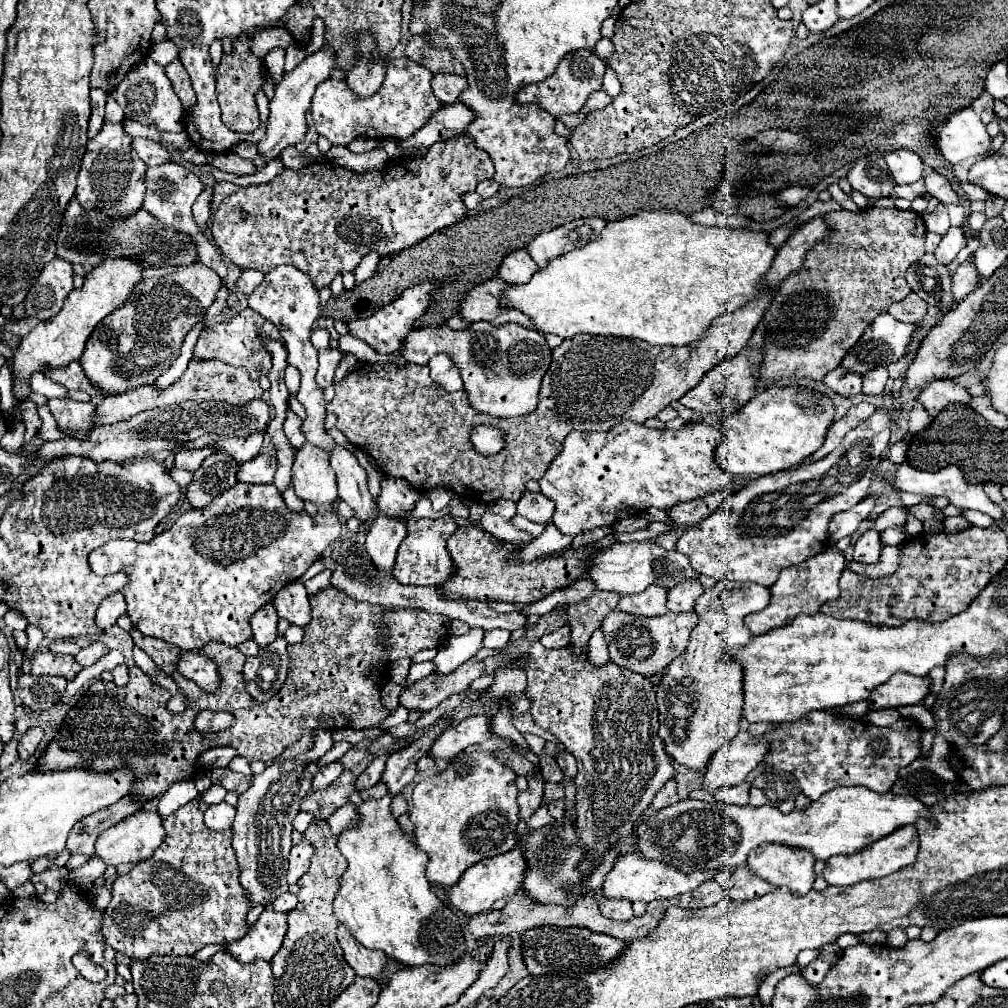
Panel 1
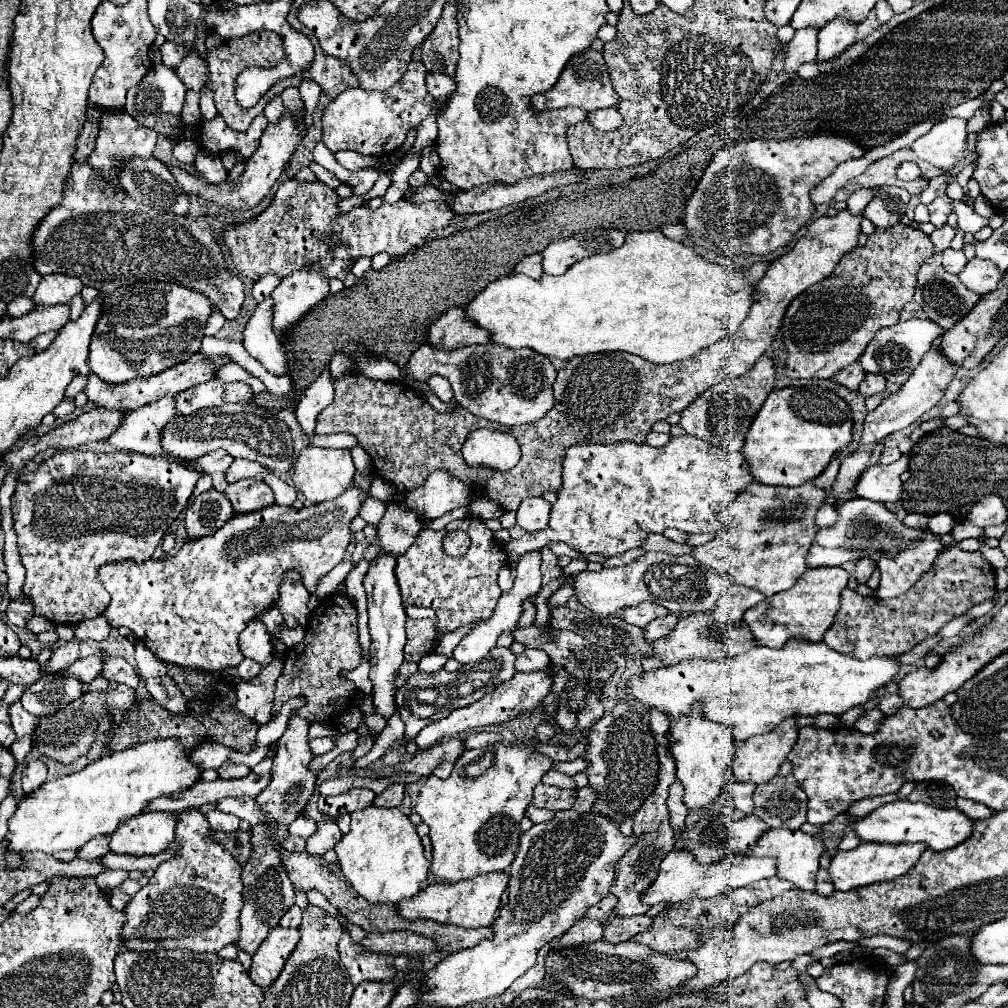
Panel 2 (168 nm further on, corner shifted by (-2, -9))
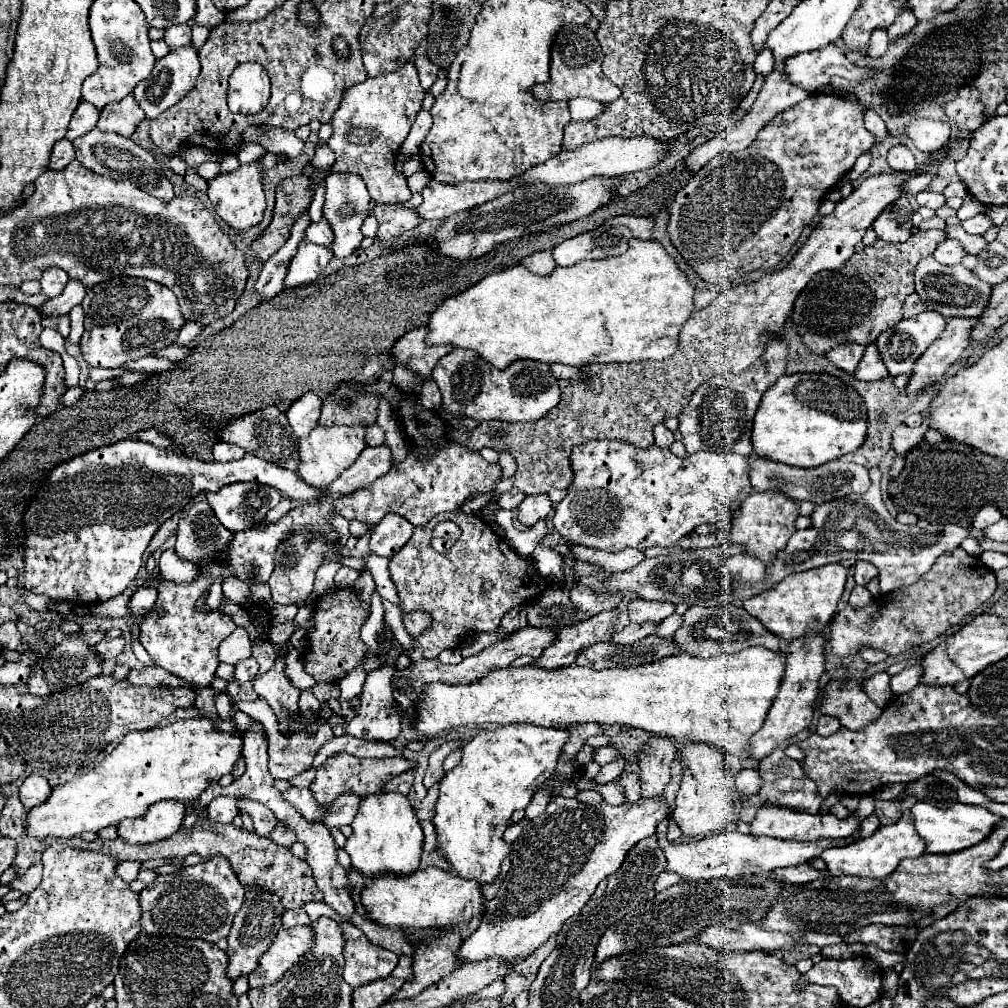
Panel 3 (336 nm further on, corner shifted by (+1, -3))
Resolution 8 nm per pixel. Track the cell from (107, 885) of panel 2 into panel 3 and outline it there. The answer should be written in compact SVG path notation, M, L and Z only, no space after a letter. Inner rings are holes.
M122 861L122 863L116 867L116 871L118 871L118 875L120 875L122 879L126 879L126 881L130 883L130 881L134 881L134 879L138 877L140 865L142 865L142 861Z

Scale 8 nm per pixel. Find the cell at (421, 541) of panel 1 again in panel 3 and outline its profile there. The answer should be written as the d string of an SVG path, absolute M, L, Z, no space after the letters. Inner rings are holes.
M462 511L442 513L424 527L416 527L402 551L390 559L390 575L404 615L426 611L432 617L430 627L414 637L414 647L406 651L414 663L420 659L436 659L440 651L460 647L464 635L472 637L472 633L500 629L500 621L510 609L538 597L550 585L550 581L538 573L530 557L520 557L512 551L478 515L464 515ZM446 519L458 523L462 535L446 553L438 553L430 545L432 529ZM486 581L492 583L492 589L488 591L482 587Z

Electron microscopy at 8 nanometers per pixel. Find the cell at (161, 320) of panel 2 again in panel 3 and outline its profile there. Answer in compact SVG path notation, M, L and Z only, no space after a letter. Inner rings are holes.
M114 277L96 287L88 287L82 307L86 329L80 351L90 367L116 369L128 361L146 357L152 351L172 345L184 325L174 293L160 283L140 277Z

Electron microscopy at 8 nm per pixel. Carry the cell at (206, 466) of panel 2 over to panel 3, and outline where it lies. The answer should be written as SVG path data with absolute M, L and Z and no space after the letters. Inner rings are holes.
M216 443L212 453L214 453L216 461L234 461L234 459L242 459L246 455L246 449L238 447L234 443Z

